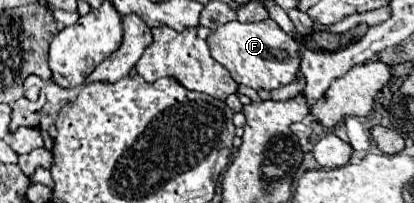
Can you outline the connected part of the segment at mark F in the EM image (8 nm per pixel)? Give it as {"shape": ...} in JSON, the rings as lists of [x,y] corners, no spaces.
{"shape":[[[265,19],[265,21],[259,21],[259,23],[231,21],[231,23],[217,27],[209,35],[207,43],[209,43],[209,49],[211,49],[211,57],[215,61],[219,61],[231,73],[231,77],[237,83],[253,87],[255,91],[259,91],[259,89],[273,91],[277,87],[283,87],[287,83],[297,81],[297,73],[301,69],[301,51],[303,49],[333,53],[333,51],[347,47],[349,43],[359,41],[367,33],[367,29],[369,27],[365,23],[359,23],[357,27],[349,29],[347,33],[311,31],[307,35],[301,35],[301,33],[287,35],[273,19]]]}

